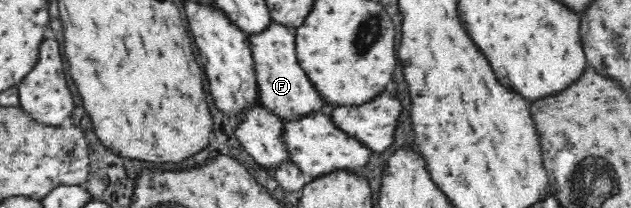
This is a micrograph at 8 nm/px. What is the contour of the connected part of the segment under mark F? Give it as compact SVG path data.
M270 18L265 28L258 29L248 35L252 52L255 87L257 87L258 102L271 109L280 118L303 116L313 108L323 108L321 100L317 100L317 92L309 78L295 64L295 32L289 30L281 21Z

